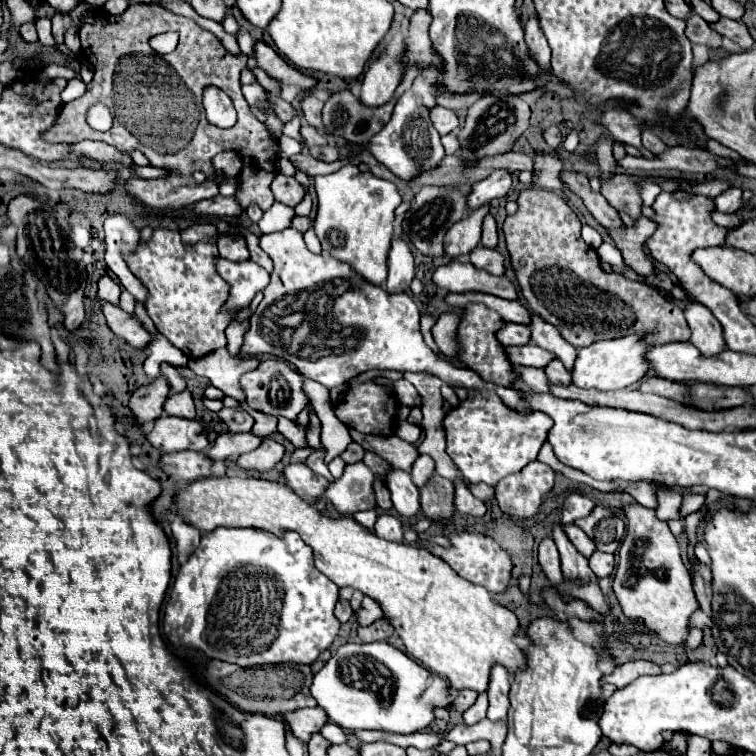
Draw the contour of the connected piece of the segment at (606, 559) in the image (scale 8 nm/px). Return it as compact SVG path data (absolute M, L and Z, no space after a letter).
M595 551L593 557L589 559L589 567L591 567L591 571L593 571L597 577L609 577L609 575L613 573L613 569L615 569L613 555Z

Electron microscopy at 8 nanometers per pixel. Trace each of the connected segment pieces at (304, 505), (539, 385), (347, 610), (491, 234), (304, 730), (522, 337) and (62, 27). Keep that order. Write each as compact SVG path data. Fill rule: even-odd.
M203 477L179 489L173 497L173 511L191 527L199 531L213 531L215 527L259 527L279 535L283 529L293 529L301 539L313 549L315 567L325 573L339 587L353 587L373 597L381 607L385 617L391 619L397 635L403 639L407 653L421 665L429 667L435 675L449 681L455 691L473 689L485 693L491 677L491 665L503 665L509 675L521 673L527 665L525 653L513 643L519 629L519 619L507 607L495 603L487 589L459 577L441 557L435 557L423 547L393 543L379 539L369 529L361 527L353 517L327 519L311 503L295 495L289 487L281 483L271 483L265 479L239 479L239 477Z
M521 365L513 367L513 373L517 373L517 377L525 383L525 389L531 389L531 391L537 391L537 393L547 393L547 377L543 373L543 369L523 369Z
M339 599L335 605L334 613L340 623L349 621L353 615L350 602L347 600Z
M487 215L483 219L483 239L481 239L481 245L483 247L491 247L491 249L497 247L497 225L495 225L493 215Z
M319 707L295 709L291 713L283 713L283 719L289 723L289 727L295 733L295 737L305 741L305 743L309 741L311 733L317 733L327 723L327 715Z
M503 323L503 327L495 333L499 343L503 347L507 345L525 345L529 343L529 327L527 325L515 325L515 323Z
M56 12L51 19L52 34L56 42L60 45L64 43L64 33L71 27L75 26L71 17L66 13Z

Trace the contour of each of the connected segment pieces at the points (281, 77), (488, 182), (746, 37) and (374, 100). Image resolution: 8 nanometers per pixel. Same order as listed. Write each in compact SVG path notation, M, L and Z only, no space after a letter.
M255 41L255 53L251 63L263 71L267 71L273 79L277 79L283 85L297 85L299 89L311 89L317 81L313 77L303 75L299 69L289 65L273 47L269 47L265 41Z
M495 171L487 179L483 179L483 181L473 185L471 193L467 195L469 211L479 209L481 205L487 205L493 199L505 197L509 187L511 187L511 173L509 171Z
M721 17L719 21L711 23L711 29L715 29L719 35L723 37L729 37L731 41L735 41L737 45L741 45L743 49L751 49L753 47L753 37L749 35L749 31L735 19L725 19Z
M385 53L375 63L371 63L361 85L359 101L365 107L385 105L401 83L401 65L403 63L399 59L391 59Z

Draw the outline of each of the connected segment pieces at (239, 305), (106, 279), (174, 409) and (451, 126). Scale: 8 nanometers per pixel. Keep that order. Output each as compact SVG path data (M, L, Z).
M215 257L217 273L229 283L229 299L223 305L223 311L235 311L247 307L253 297L263 291L269 283L269 273L257 265L253 259L245 261L229 261L223 257Z
M103 275L99 281L97 281L97 295L101 301L109 301L109 303L119 303L119 285L109 277L109 275Z
M189 391L183 393L173 393L167 397L163 411L167 415L175 415L175 417L185 417L185 419L195 419L195 405L193 405L193 397Z
M439 105L433 107L431 113L429 113L429 117L431 117L433 127L435 127L441 135L447 135L447 133L451 133L451 131L455 131L455 129L459 127L457 115L451 113L451 111L445 109L445 107L439 107Z

